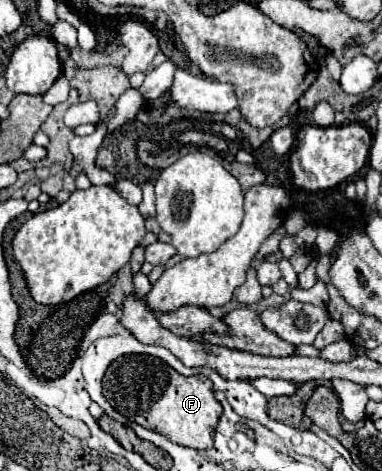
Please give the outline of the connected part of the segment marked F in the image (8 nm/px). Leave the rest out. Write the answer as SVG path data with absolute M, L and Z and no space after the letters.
M128 354L116 358L108 366L102 386L112 408L130 422L154 430L178 446L196 450L212 448L214 428L222 414L222 406L214 398L212 382L206 376L182 376L160 358Z

